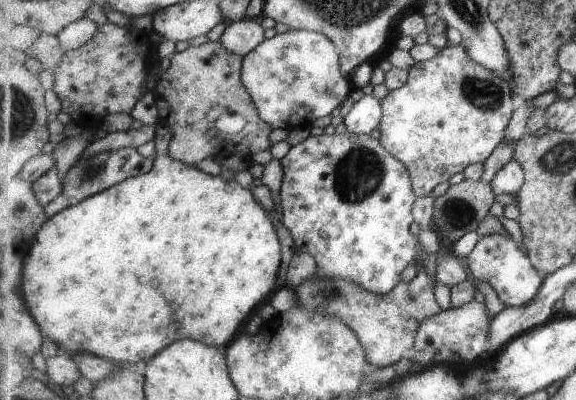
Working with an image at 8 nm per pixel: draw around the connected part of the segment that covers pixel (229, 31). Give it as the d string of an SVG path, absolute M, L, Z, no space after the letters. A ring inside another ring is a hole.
M245 17L227 23L227 28L218 41L229 51L245 57L265 40L263 25L257 23L254 18Z

